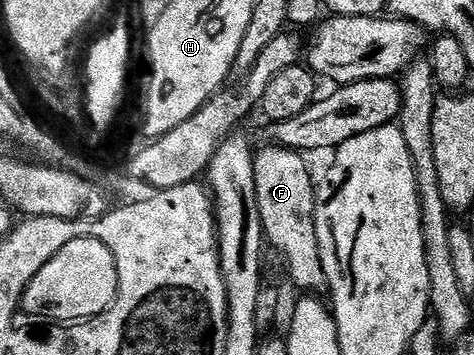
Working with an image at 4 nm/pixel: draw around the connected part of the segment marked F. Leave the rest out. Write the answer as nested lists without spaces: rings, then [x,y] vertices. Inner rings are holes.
[[[266,144],[265,149],[258,148],[253,158],[255,167],[255,195],[261,216],[263,237],[281,252],[285,260],[285,269],[289,277],[305,289],[306,294],[321,295],[326,292],[325,272],[319,259],[319,247],[315,235],[315,211],[317,194],[315,177],[309,174],[300,152],[284,149],[281,145]]]

